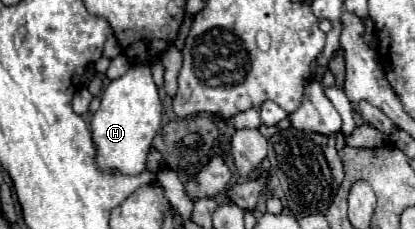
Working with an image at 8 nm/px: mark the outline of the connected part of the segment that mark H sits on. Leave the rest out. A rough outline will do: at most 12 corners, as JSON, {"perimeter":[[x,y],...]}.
{"perimeter":[[151,66],[111,80],[93,114],[97,164],[137,176],[161,128]]}

